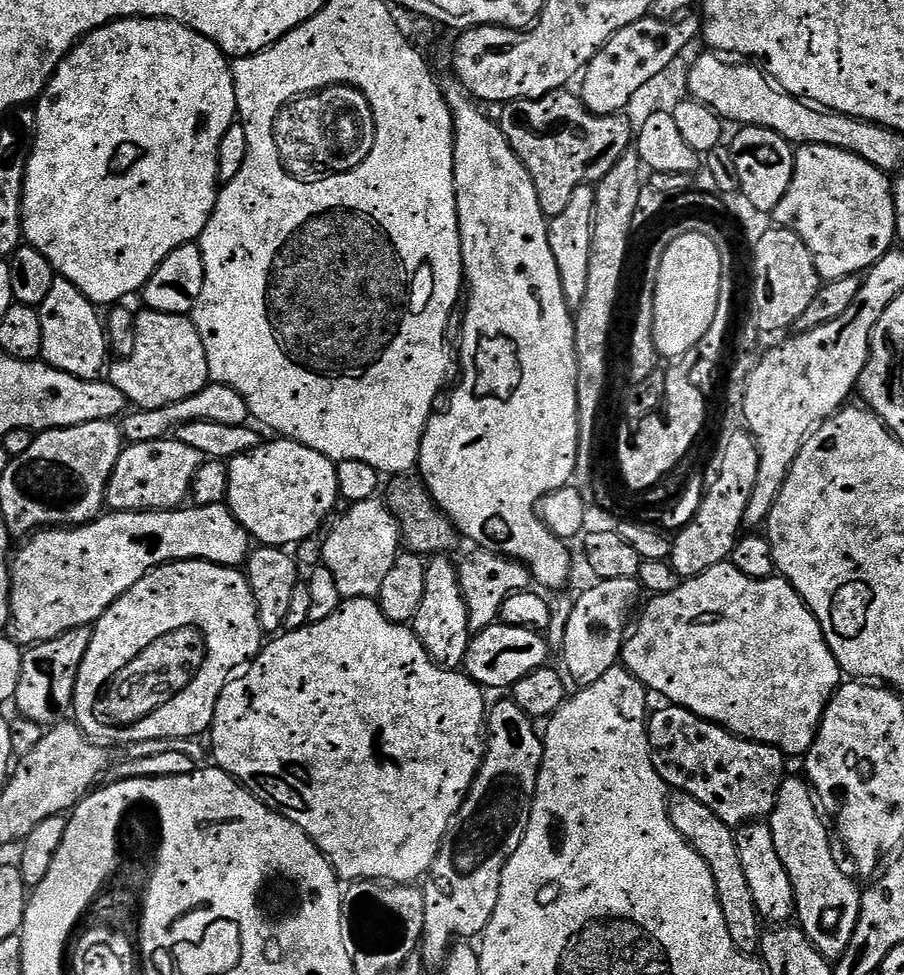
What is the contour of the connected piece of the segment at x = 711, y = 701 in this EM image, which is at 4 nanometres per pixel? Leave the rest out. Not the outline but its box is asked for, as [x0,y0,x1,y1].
[622,562,842,757]

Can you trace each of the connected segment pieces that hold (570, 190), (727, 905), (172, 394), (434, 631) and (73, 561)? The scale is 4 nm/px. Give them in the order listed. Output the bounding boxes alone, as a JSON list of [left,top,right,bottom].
[[498,90,634,218],[668,791,762,953],[106,310,210,410],[414,554,470,669],[10,504,250,646]]

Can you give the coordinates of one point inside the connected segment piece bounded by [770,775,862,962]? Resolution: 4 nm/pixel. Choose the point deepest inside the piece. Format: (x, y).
(827, 902)

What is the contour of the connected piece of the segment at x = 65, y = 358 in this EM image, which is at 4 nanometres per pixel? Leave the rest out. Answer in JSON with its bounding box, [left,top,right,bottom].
[38,278,110,379]

